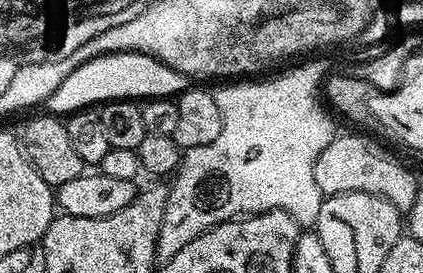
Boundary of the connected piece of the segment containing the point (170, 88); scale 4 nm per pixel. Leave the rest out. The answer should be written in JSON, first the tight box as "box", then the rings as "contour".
{"box":[46,52,190,114],"contour":[[[116,52],[112,56],[100,56],[97,60],[85,59],[72,68],[70,78],[50,94],[46,108],[52,114],[71,114],[99,105],[109,100],[129,98],[172,98],[189,87],[190,80],[183,72],[177,72],[163,60],[137,52]]]}

